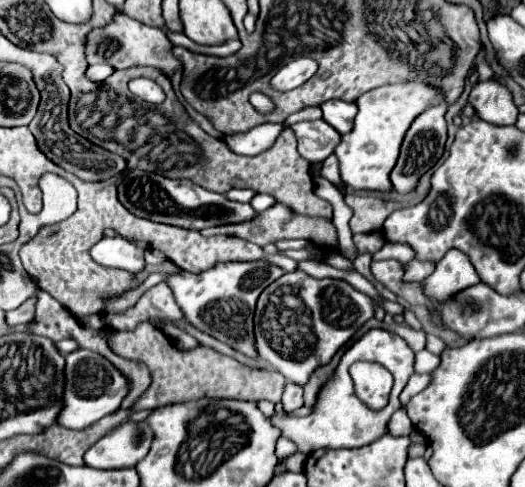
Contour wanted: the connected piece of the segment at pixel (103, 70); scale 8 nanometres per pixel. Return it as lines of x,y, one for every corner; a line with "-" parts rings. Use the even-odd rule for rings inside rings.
99,64
99,66
89,66
87,68
87,72
85,72
85,76
91,80
91,82
97,82
97,84
101,84
107,76
111,76
115,70
111,68
111,66
107,66
107,64

